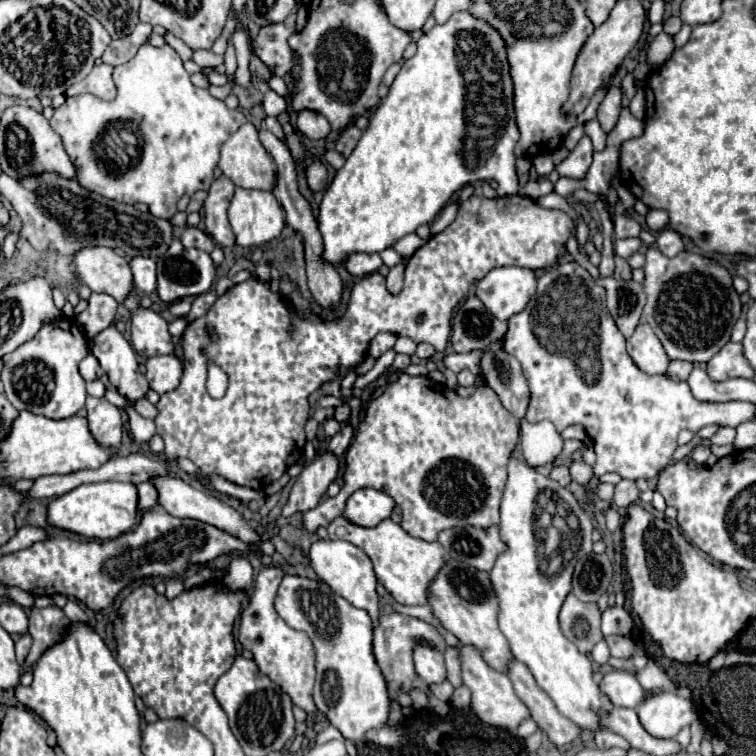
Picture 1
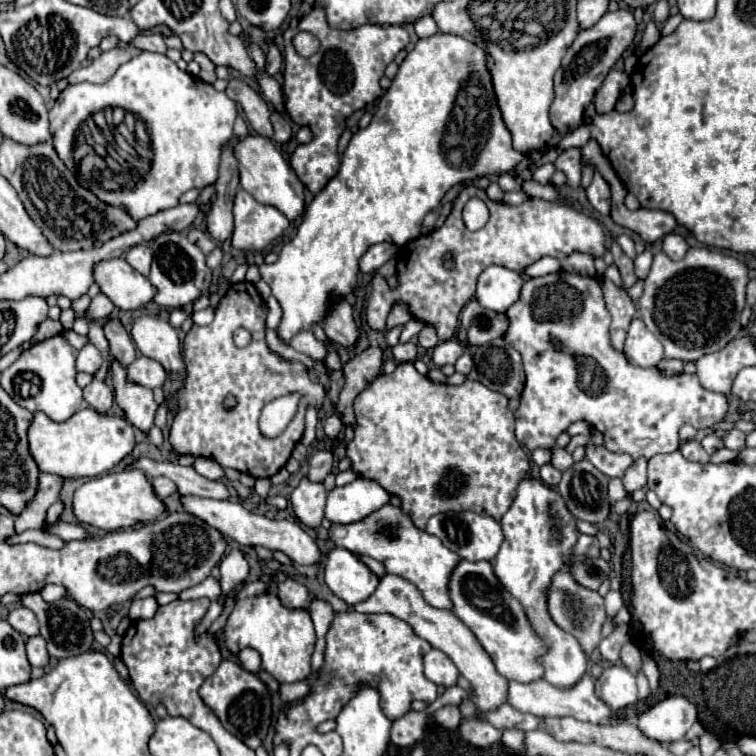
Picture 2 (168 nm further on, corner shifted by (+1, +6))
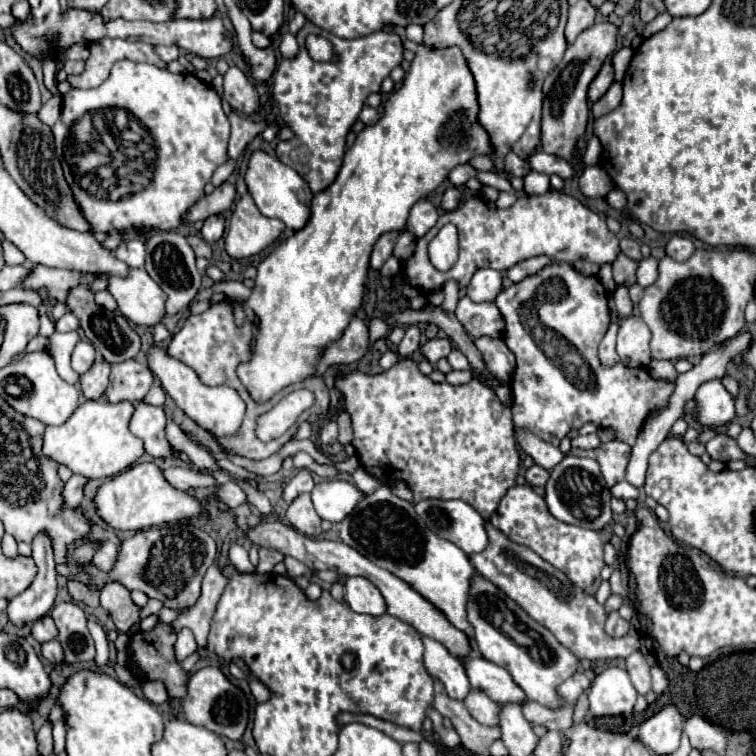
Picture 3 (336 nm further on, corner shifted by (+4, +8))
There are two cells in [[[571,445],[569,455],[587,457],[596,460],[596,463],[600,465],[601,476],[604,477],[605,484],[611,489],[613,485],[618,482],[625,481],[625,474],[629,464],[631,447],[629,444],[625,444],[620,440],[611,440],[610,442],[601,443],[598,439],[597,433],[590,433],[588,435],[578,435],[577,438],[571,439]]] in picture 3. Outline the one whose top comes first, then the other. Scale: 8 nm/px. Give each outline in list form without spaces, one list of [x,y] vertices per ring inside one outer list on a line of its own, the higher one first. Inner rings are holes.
[[[590,433],[588,435],[578,435],[577,438],[571,439],[571,445],[583,450],[589,450],[600,447],[601,441],[598,439],[597,433]]]
[[[611,440],[601,443],[600,447],[595,449],[583,450],[573,447],[569,455],[596,460],[596,463],[600,465],[601,476],[604,477],[605,484],[611,489],[618,482],[625,481],[631,447],[620,440]]]

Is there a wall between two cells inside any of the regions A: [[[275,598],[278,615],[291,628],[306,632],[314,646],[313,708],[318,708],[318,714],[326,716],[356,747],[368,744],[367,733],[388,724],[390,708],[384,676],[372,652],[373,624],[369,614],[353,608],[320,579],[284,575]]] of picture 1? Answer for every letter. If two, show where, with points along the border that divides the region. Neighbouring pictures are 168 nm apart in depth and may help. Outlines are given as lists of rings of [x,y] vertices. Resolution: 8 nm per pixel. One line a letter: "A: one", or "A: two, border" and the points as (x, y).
A: one

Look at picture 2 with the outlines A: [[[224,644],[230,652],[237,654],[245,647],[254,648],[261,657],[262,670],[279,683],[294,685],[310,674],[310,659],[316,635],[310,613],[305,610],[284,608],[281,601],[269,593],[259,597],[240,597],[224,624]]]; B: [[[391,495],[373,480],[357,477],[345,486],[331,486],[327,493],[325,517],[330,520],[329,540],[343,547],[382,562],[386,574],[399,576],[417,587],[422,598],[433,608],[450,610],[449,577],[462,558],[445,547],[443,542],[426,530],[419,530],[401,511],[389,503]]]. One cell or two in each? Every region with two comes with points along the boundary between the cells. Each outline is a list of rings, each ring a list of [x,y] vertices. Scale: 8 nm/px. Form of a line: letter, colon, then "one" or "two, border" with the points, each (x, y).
A: one
B: two, border (389, 503), (385, 503), (373, 513), (369, 513), (357, 521), (332, 523)

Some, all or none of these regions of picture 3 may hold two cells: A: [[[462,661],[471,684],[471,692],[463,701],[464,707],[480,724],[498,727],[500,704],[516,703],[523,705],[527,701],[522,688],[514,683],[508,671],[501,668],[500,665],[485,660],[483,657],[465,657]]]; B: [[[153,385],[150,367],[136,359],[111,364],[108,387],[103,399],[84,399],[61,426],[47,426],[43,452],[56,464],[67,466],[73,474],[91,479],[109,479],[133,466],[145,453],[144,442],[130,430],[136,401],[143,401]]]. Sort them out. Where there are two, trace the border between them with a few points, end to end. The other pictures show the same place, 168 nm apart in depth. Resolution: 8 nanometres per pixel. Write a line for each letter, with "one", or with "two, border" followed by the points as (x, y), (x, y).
A: two, border (471, 689), (478, 689), (499, 705)
B: two, border (104, 398), (110, 403), (123, 400), (129, 400), (134, 403)

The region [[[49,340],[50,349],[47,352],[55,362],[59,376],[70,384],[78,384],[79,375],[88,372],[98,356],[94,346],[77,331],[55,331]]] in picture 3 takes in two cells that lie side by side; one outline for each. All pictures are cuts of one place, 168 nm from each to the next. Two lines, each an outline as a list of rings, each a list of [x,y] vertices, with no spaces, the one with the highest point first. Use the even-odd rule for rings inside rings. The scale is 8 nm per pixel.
[[[55,331],[49,336],[50,349],[47,352],[55,362],[59,376],[73,385],[79,383],[79,374],[72,369],[71,355],[80,337],[81,334],[77,331],[67,333]]]
[[[80,337],[71,355],[72,369],[79,375],[85,374],[92,367],[97,356],[98,353],[90,341]]]

